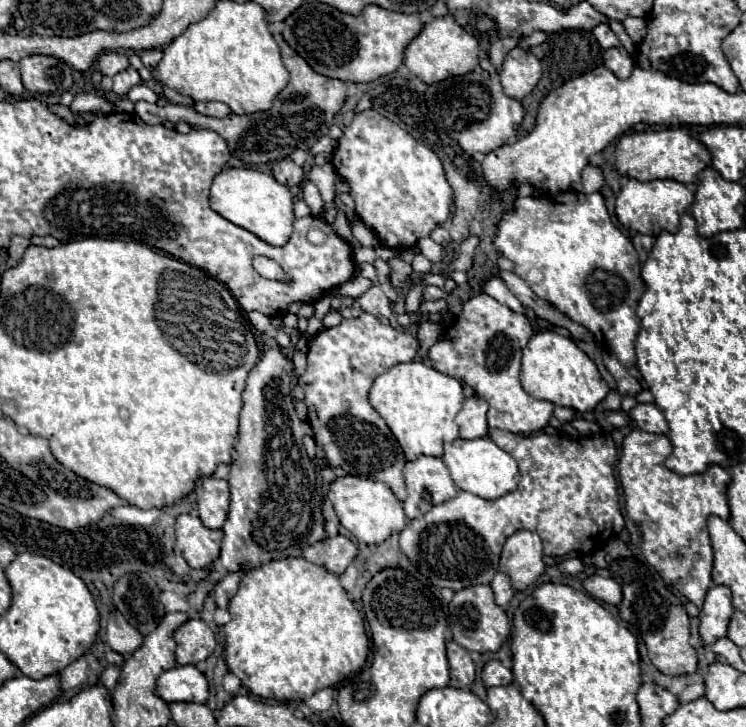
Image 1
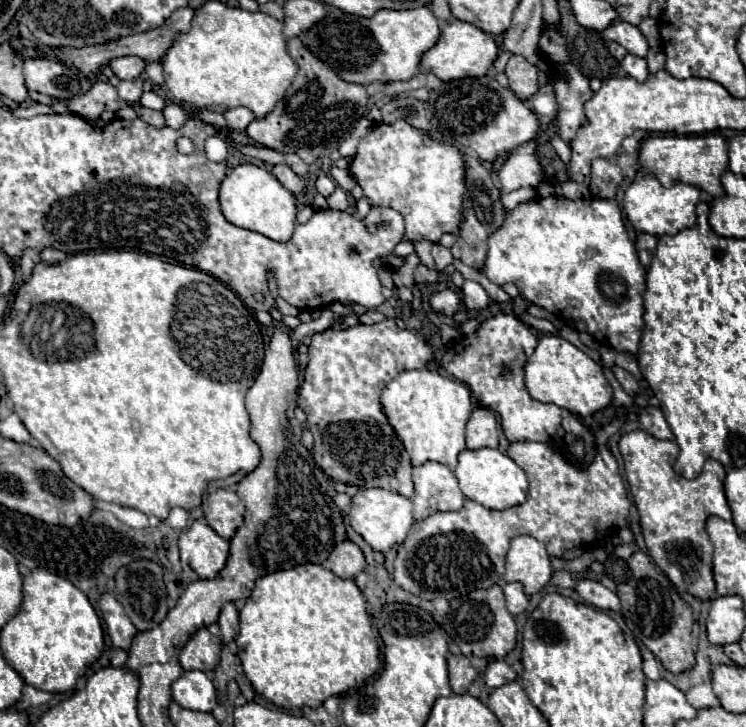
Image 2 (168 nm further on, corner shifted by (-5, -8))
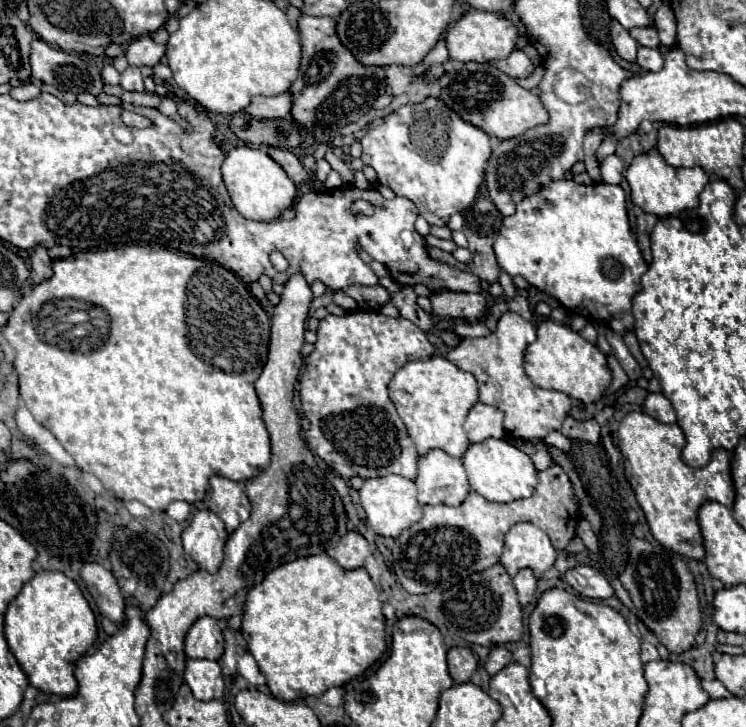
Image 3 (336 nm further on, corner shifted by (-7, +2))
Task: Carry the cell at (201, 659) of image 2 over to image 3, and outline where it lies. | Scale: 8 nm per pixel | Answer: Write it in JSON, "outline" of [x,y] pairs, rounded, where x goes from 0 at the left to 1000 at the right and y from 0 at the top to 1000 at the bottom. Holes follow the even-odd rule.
{"outline":[[[273,847],[257,858],[249,872],[247,897],[252,905],[295,908],[300,897],[300,875],[290,850]]]}

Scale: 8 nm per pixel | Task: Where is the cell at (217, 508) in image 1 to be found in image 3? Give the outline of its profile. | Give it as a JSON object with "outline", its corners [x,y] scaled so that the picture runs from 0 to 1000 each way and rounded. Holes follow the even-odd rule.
{"outline":[[[298,655],[282,657],[282,677],[276,696],[303,721],[303,732],[311,735],[335,710],[335,688],[322,663],[311,663]]]}

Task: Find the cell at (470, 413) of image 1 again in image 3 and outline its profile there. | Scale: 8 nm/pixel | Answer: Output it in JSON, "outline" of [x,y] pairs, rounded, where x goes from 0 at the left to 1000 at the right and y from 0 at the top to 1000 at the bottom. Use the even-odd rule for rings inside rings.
{"outline":[[[638,553],[633,558],[633,564],[627,567],[625,575],[625,594],[627,594],[627,605],[633,611],[646,608],[651,602],[676,602],[676,567],[668,564],[665,558],[654,558],[646,553]]]}

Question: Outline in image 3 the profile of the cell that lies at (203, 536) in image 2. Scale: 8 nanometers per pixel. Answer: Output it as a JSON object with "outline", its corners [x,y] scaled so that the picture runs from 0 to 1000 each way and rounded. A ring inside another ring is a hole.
{"outline":[[[265,702],[244,732],[247,759],[276,787],[290,790],[300,768],[300,748],[306,732],[300,718],[282,702]]]}

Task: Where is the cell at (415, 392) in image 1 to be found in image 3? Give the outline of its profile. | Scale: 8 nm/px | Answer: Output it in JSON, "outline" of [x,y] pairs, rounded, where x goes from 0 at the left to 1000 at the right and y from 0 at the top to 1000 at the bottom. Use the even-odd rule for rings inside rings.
{"outline":[[[579,490],[576,495],[547,498],[536,506],[520,528],[520,539],[563,627],[579,616],[590,616],[609,630],[619,630],[630,613],[622,578],[627,564],[641,553],[641,525],[630,512],[614,509],[592,490]]]}

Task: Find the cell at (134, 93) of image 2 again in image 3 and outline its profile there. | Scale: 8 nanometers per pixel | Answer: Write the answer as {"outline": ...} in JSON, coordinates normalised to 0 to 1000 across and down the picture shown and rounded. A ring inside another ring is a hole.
{"outline":[[[172,91],[172,94],[164,99],[164,113],[161,113],[161,118],[164,118],[166,124],[174,124],[174,127],[193,127],[188,94]]]}

